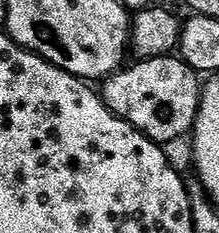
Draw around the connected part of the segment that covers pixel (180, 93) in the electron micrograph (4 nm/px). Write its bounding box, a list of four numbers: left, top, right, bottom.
[100,55,200,146]

